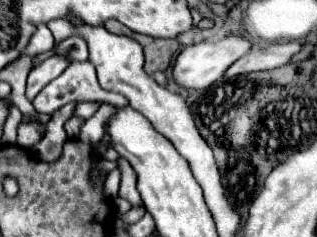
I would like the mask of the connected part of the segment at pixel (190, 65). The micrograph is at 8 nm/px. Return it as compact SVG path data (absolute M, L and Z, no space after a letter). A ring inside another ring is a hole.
M227 36L215 44L201 42L183 48L173 66L173 78L181 88L197 90L209 88L223 72L251 50L251 44L243 36Z

